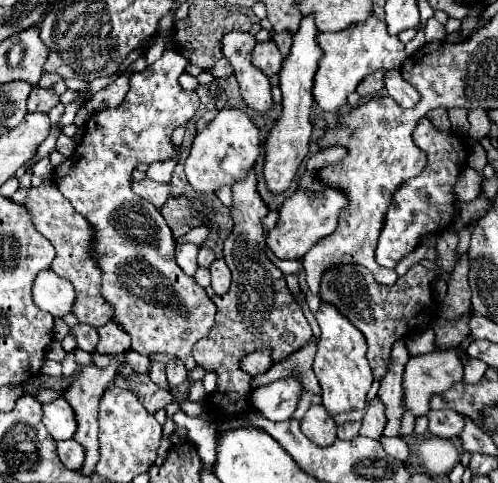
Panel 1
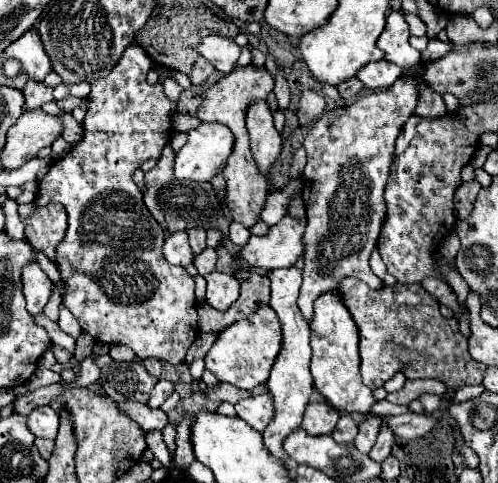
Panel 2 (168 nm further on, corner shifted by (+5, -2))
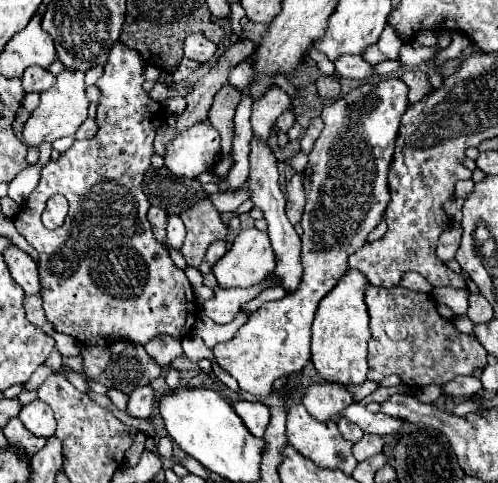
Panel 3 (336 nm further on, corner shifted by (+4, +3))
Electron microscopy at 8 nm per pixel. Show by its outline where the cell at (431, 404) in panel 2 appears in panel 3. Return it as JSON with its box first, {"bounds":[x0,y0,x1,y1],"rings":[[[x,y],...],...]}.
{"bounds":[442,376,482,396],"rings":[[[456,376],[456,380],[442,386],[442,392],[446,396],[472,396],[482,390],[482,384],[474,376]]]}

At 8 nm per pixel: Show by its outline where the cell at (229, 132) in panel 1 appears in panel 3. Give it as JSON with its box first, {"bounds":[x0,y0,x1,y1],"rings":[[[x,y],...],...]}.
{"bounds":[164,122,220,178],"rings":[[[202,122],[170,142],[164,164],[176,176],[196,178],[202,172],[212,170],[220,154],[220,132],[210,122]]]}

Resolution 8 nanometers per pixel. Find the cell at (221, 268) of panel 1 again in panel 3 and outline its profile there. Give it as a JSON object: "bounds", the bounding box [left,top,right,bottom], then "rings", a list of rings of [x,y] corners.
{"bounds":[202,282,272,324],"rings":[[[260,282],[250,288],[222,288],[214,286],[214,296],[202,302],[202,312],[212,318],[216,324],[226,324],[232,322],[240,310],[240,306],[248,300],[252,300],[256,294],[260,294],[264,288],[272,286],[270,282]]]}

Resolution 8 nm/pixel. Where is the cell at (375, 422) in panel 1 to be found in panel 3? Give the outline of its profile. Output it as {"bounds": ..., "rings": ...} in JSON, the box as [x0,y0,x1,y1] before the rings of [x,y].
{"bounds":[352,434,384,462],"rings":[[[366,434],[360,442],[356,442],[352,446],[352,454],[356,456],[358,462],[362,462],[362,460],[366,460],[366,458],[382,452],[382,446],[384,446],[382,436],[378,436],[378,434]]]}

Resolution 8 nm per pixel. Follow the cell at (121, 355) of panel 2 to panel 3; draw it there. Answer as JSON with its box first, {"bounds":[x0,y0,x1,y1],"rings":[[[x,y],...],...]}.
{"bounds":[146,336,182,366],"rings":[[[160,336],[160,338],[154,338],[150,340],[146,346],[146,352],[148,356],[152,356],[156,360],[158,366],[168,366],[172,360],[176,360],[178,356],[182,356],[182,346],[180,346],[180,340],[176,338],[168,338],[168,336]]]}

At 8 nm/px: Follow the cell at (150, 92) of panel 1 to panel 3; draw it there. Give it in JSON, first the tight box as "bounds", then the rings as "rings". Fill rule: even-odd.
{"bounds":[14,42,200,346],"rings":[[[122,42],[114,44],[114,48],[110,50],[110,58],[108,58],[108,64],[104,66],[104,72],[100,76],[100,80],[96,82],[98,90],[100,90],[100,102],[98,102],[98,112],[96,112],[96,124],[98,124],[98,134],[92,138],[92,140],[76,140],[72,144],[72,148],[68,148],[64,154],[60,154],[58,160],[50,160],[42,172],[40,172],[40,182],[36,186],[36,190],[30,194],[30,198],[20,206],[18,214],[14,216],[14,226],[16,230],[38,250],[40,254],[40,278],[42,278],[42,300],[44,300],[44,312],[48,316],[48,320],[54,324],[56,332],[64,332],[64,334],[70,334],[74,336],[78,342],[86,344],[86,346],[110,346],[110,342],[116,342],[116,340],[128,340],[128,342],[134,342],[134,344],[146,344],[150,342],[152,338],[160,336],[160,334],[168,334],[176,340],[182,340],[188,332],[192,332],[194,328],[194,322],[196,322],[196,314],[200,314],[200,306],[196,302],[196,296],[194,296],[194,288],[190,286],[184,270],[180,270],[172,258],[170,258],[170,252],[164,244],[160,244],[154,234],[152,234],[152,228],[150,228],[150,222],[146,218],[146,210],[150,206],[146,194],[142,192],[142,178],[144,178],[144,172],[146,168],[150,166],[150,158],[154,154],[154,136],[158,132],[158,128],[162,126],[162,120],[166,118],[166,112],[164,112],[164,106],[160,102],[156,102],[144,88],[142,84],[146,82],[146,64],[144,60],[138,56],[138,52],[134,52],[132,48],[126,48]],[[54,194],[62,194],[66,196],[68,204],[70,204],[70,210],[68,210],[68,216],[66,216],[66,222],[56,228],[56,230],[48,230],[44,228],[44,224],[40,222],[40,214],[44,210],[44,204],[50,196]]]}

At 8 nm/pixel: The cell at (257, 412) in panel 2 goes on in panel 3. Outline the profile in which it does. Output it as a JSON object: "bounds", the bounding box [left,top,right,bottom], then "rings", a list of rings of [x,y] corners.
{"bounds":[234,402,270,436],"rings":[[[236,402],[234,410],[254,436],[264,436],[264,430],[270,422],[270,414],[262,402]]]}

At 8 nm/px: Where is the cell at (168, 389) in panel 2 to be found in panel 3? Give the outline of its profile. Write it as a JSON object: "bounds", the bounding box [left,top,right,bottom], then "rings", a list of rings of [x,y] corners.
{"bounds":[128,386,156,418],"rings":[[[152,386],[146,388],[136,388],[130,394],[130,402],[128,402],[128,414],[134,418],[148,418],[156,406],[156,392]]]}

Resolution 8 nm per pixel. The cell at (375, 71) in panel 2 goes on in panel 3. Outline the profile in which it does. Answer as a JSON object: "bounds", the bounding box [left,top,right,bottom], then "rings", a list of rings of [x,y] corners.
{"bounds":[334,56,374,80],"rings":[[[342,56],[334,62],[336,74],[342,78],[352,78],[352,80],[366,80],[374,76],[374,66],[368,64],[362,56]]]}

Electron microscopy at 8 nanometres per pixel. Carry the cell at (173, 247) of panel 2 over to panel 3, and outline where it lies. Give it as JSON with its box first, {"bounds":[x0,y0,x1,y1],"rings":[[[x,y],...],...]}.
{"bounds":[166,216,186,250],"rings":[[[168,216],[168,226],[166,226],[166,248],[172,248],[172,250],[180,250],[182,248],[182,242],[184,242],[184,236],[186,236],[186,230],[184,230],[184,224],[178,216]]]}

